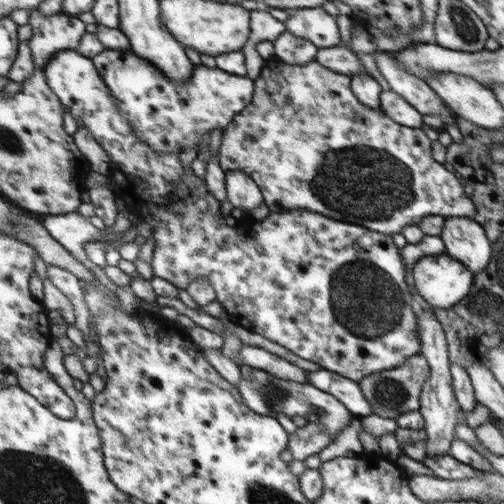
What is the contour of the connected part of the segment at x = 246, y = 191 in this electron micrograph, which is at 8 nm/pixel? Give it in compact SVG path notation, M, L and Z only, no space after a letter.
M243 170L228 172L226 183L228 198L235 208L249 212L266 203L264 191L247 172Z

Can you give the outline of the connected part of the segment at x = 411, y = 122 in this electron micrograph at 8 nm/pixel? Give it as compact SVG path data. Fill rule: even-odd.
M389 91L380 93L380 110L391 120L410 128L423 128L423 115L400 94Z

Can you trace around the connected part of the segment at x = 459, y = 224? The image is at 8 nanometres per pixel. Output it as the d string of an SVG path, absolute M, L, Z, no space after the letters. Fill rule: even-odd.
M447 217L439 237L445 244L444 254L459 259L474 274L486 270L494 256L485 227L472 217Z

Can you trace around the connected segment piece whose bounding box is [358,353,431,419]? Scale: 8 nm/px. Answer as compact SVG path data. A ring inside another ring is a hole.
M416 353L395 369L381 370L380 372L369 374L362 381L358 381L358 384L369 405L372 407L374 415L396 419L397 415L402 413L419 410L421 392L430 371L427 358L420 353Z

